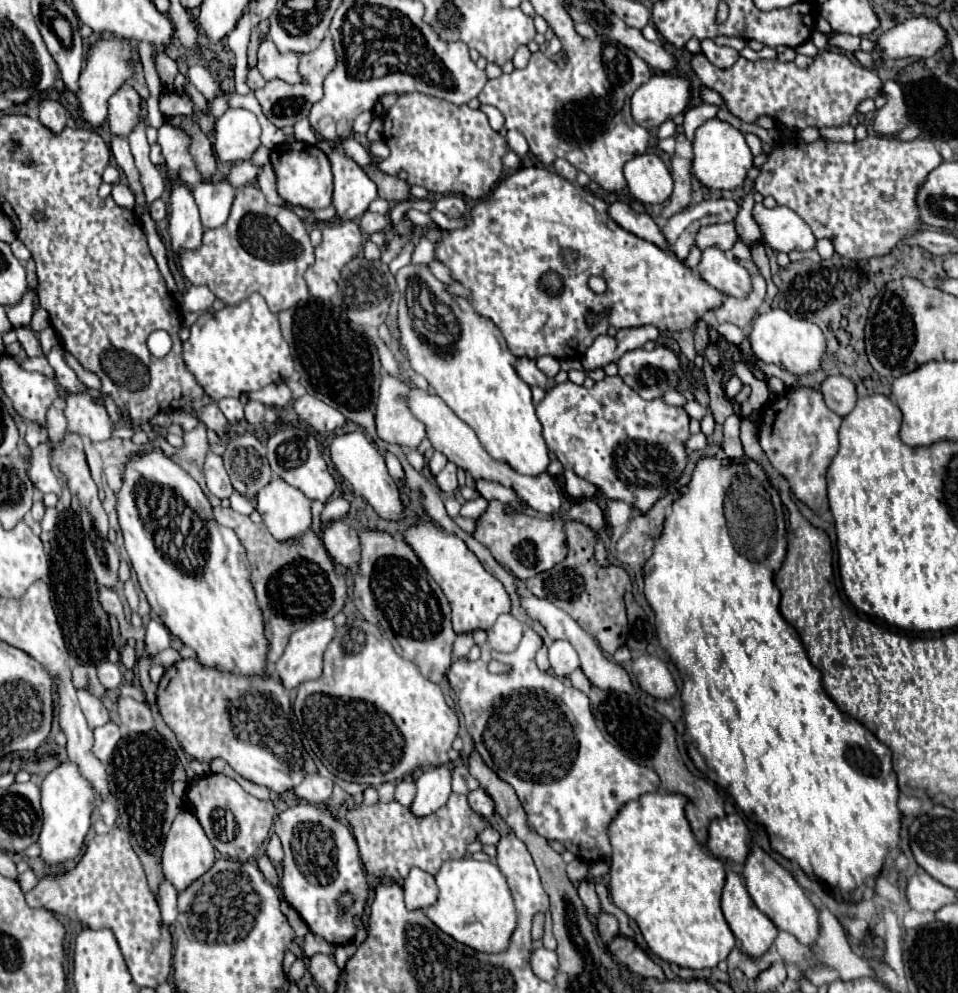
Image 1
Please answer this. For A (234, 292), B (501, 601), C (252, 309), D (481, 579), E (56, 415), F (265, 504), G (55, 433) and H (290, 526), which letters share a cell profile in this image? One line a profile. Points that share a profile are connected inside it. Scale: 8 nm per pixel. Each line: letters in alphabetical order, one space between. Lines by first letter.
A
B D
C
E G
F H

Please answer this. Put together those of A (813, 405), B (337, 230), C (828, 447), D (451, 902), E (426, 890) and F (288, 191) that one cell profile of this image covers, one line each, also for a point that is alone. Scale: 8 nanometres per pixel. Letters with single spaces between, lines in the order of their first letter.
A C
B
D
E
F

